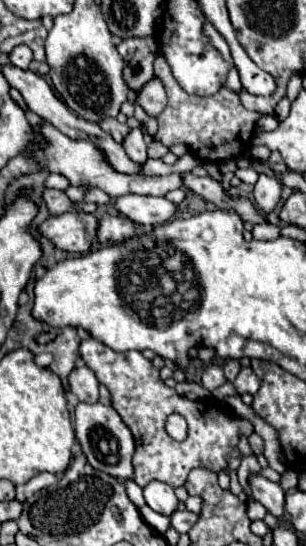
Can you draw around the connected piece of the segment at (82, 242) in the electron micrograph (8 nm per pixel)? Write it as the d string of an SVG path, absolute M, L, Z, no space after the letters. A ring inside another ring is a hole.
M72 210L60 216L50 216L38 226L38 232L46 236L56 250L84 254L96 240L98 220L92 214Z

